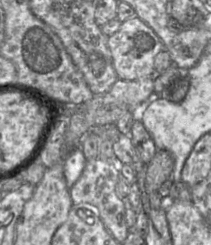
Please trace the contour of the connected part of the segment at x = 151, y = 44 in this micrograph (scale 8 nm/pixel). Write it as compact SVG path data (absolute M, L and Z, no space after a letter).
M135 16L108 37L108 47L118 78L136 80L155 75L155 57L164 44L147 23Z

